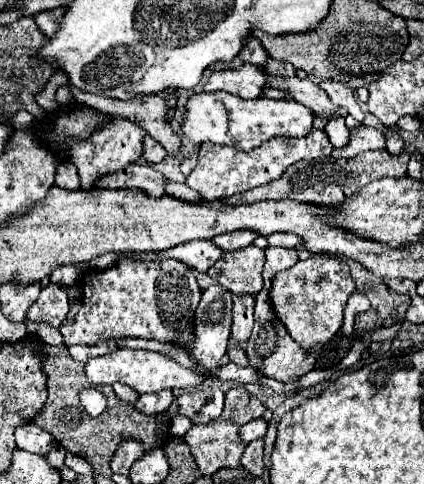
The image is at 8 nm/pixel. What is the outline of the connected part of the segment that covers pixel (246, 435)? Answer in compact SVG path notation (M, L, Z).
M257 418L257 420L251 420L247 422L241 430L239 430L239 438L243 442L253 442L257 438L263 438L267 432L267 422L263 418Z

